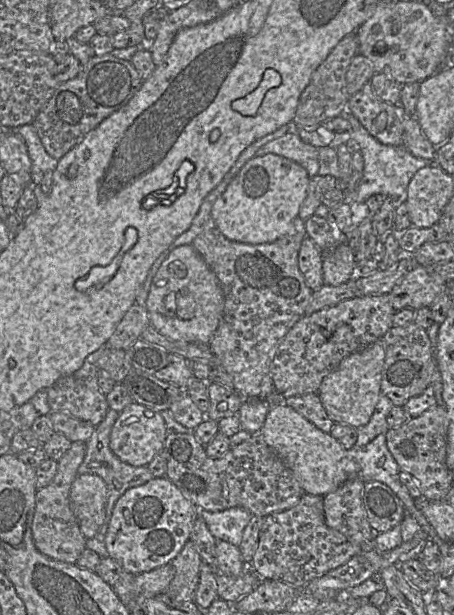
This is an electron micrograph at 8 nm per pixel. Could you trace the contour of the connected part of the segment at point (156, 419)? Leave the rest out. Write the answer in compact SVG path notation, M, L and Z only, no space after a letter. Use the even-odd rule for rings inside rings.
M133 402L119 413L110 433L109 447L122 462L134 467L147 466L163 451L166 436L166 425L160 412Z

